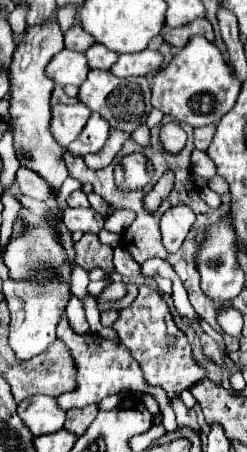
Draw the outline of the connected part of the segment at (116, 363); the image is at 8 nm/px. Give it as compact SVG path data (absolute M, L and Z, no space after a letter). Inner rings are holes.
M63 315L59 325L57 325L57 337L61 337L61 341L65 343L65 347L69 349L71 357L73 357L73 363L77 367L77 387L73 391L67 391L63 395L57 397L57 405L63 409L63 411L69 411L69 409L83 409L91 403L99 403L103 397L107 395L115 395L119 393L121 389L131 389L131 391L149 391L151 395L155 395L159 407L161 407L161 415L167 417L167 421L163 421L163 427L165 431L175 431L177 429L177 423L175 423L175 413L171 409L171 405L167 403L167 397L163 395L163 391L159 391L157 387L147 387L143 383L143 375L141 375L141 369L137 365L137 361L129 355L127 347L123 347L121 343L111 343L99 335L93 335L93 333L85 333L85 335L77 335L71 327L69 327L69 321L67 317Z

